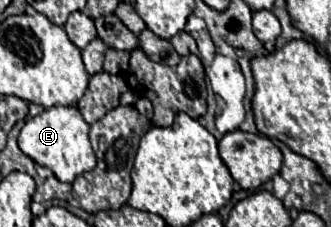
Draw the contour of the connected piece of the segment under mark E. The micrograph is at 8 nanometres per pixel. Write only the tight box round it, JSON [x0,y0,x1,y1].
[18,107,96,183]

